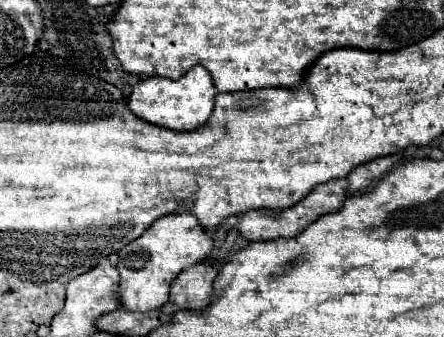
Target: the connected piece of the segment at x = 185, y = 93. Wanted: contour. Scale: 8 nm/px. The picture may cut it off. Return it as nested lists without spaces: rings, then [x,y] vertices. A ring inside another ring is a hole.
[[[193,66],[179,80],[155,76],[155,78],[145,78],[145,80],[137,82],[131,88],[131,94],[127,98],[127,106],[141,120],[147,120],[155,126],[163,126],[163,128],[181,132],[181,130],[197,130],[209,120],[209,116],[213,112],[215,96],[217,96],[217,90],[213,88],[211,76],[201,66]]]

